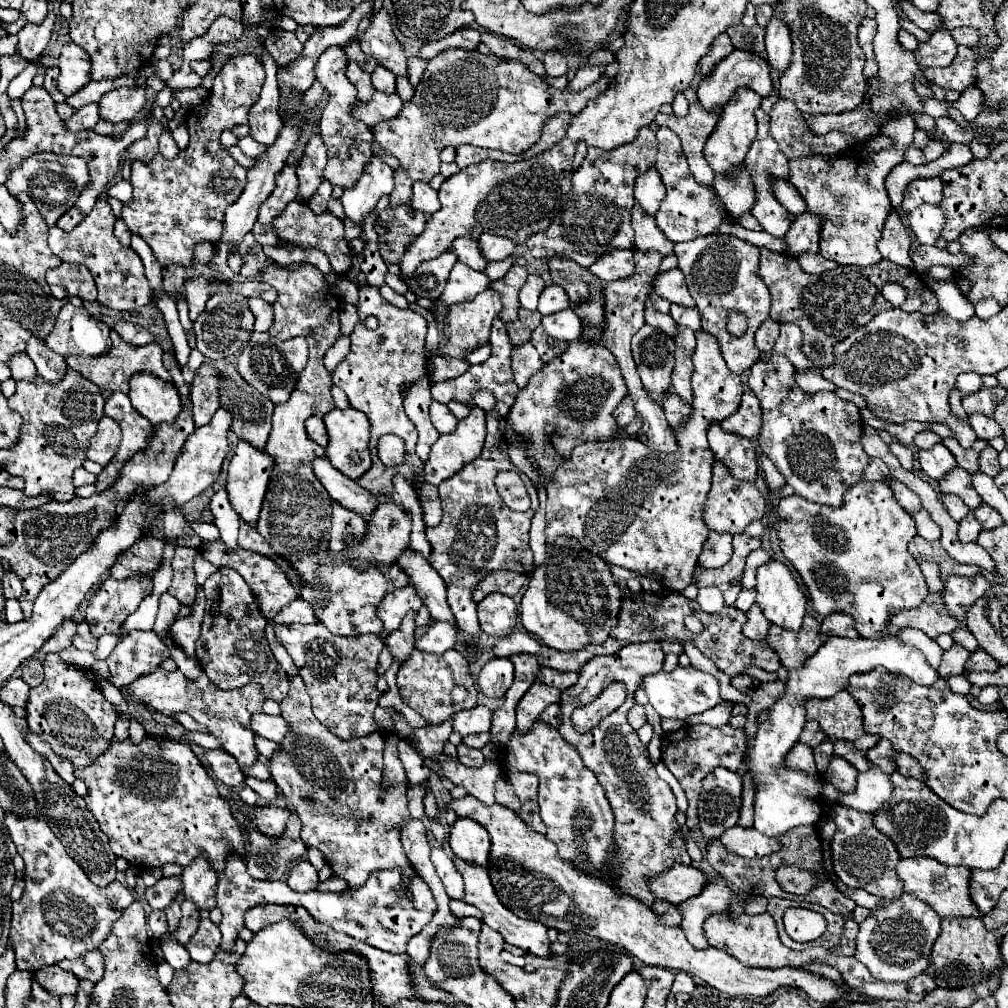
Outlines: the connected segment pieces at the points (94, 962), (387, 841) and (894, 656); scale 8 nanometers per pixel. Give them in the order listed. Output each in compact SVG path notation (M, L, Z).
M90 951L78 959L64 959L58 963L60 969L70 971L72 975L76 975L78 979L90 979L90 981L98 981L104 975L104 961L100 957L100 951Z
M300 675L288 677L288 681L290 691L288 697L280 703L280 707L290 731L280 743L280 749L270 757L270 775L302 821L302 841L306 843L306 847L318 847L324 853L324 859L332 867L334 875L344 877L344 881L348 881L352 889L364 885L368 875L378 869L400 867L404 871L404 881L408 881L414 873L414 867L410 865L400 843L400 829L406 823L406 819L410 819L406 797L408 783L396 783L388 789L382 789L384 735L376 731L372 735L358 739L338 739L314 717L310 709L310 697L304 689L304 681L300 681Z
M830 637L824 643L824 647L816 655L812 655L800 669L792 669L788 673L784 695L778 697L776 703L770 707L768 719L758 725L754 747L750 755L744 759L750 765L752 775L756 779L754 827L760 833L782 835L792 827L816 825L820 819L828 817L834 805L840 803L868 813L888 803L888 797L892 795L892 783L888 781L888 775L880 767L872 767L866 773L858 773L856 791L848 793L848 797L840 797L840 793L836 793L836 789L832 789L832 785L828 785L828 781L824 781L820 775L812 777L808 773L790 771L782 765L786 753L794 747L794 743L798 743L798 737L806 723L804 703L812 697L824 699L836 695L848 685L850 675L868 673L874 667L886 667L890 673L906 675L918 685L932 685L938 679L938 673L928 665L922 651L916 649L914 645L900 641L898 637L882 637L882 639Z

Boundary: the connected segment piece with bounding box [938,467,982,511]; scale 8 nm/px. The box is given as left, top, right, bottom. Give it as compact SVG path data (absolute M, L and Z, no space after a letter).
M954 467L952 471L948 471L938 481L938 487L940 487L942 493L954 493L954 495L958 495L968 505L968 509L972 509L972 511L982 505L980 495L972 487L970 473L964 473L964 469L960 469L960 467Z

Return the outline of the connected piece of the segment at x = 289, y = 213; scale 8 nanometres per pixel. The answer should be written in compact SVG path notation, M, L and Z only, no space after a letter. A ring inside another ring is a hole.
M292 201L292 205L288 205L284 209L284 213L280 213L280 217L276 217L272 221L272 225L274 225L274 233L278 235L280 245L300 247L300 249L318 249L328 255L332 271L336 275L346 275L350 271L352 255L350 255L350 247L344 239L344 223L342 223L342 219L334 217L330 211L322 213L322 215L314 215L304 203Z

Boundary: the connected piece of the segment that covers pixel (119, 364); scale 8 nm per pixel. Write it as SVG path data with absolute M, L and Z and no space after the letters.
M112 331L110 337L112 337L112 347L104 355L100 355L100 357L70 355L70 357L64 357L66 365L72 367L72 369L76 369L76 371L80 371L86 379L90 379L92 383L96 383L100 389L108 389L108 391L128 393L128 381L138 371L148 371L152 375L158 375L162 379L172 381L172 377L168 377L168 371L162 365L162 349L158 347L158 343L150 343L150 345L144 345L144 347L134 347L134 345L122 341L116 331Z

